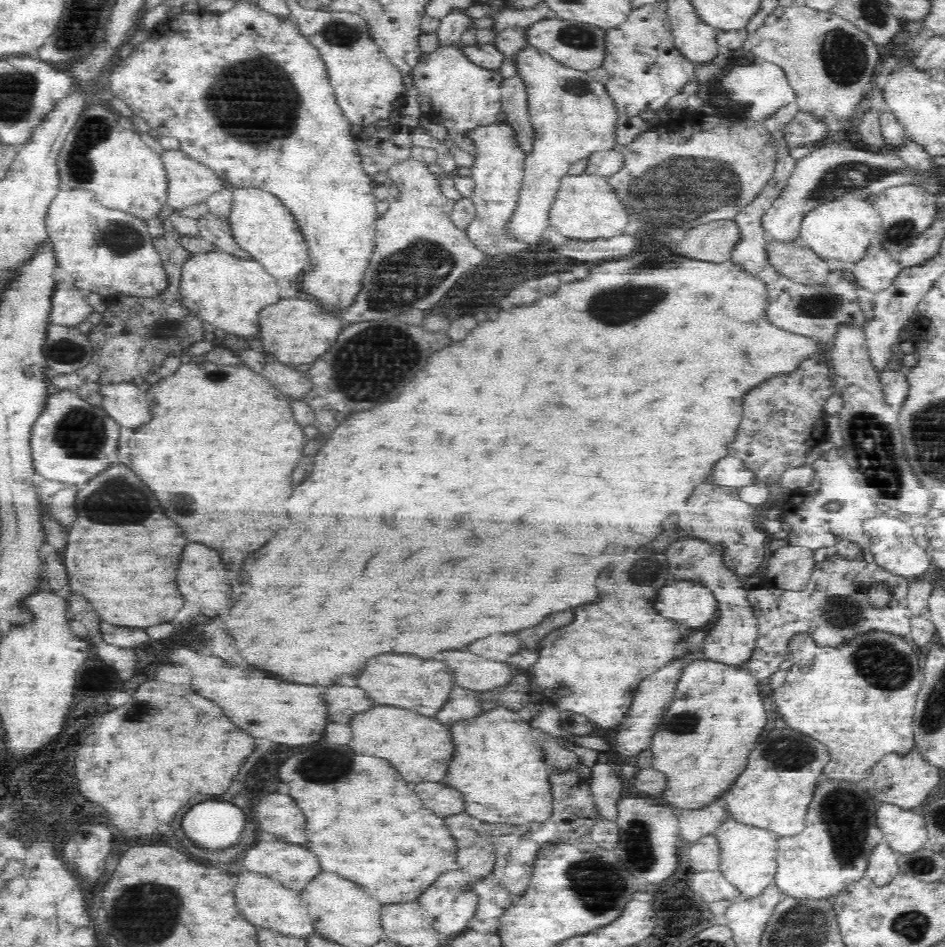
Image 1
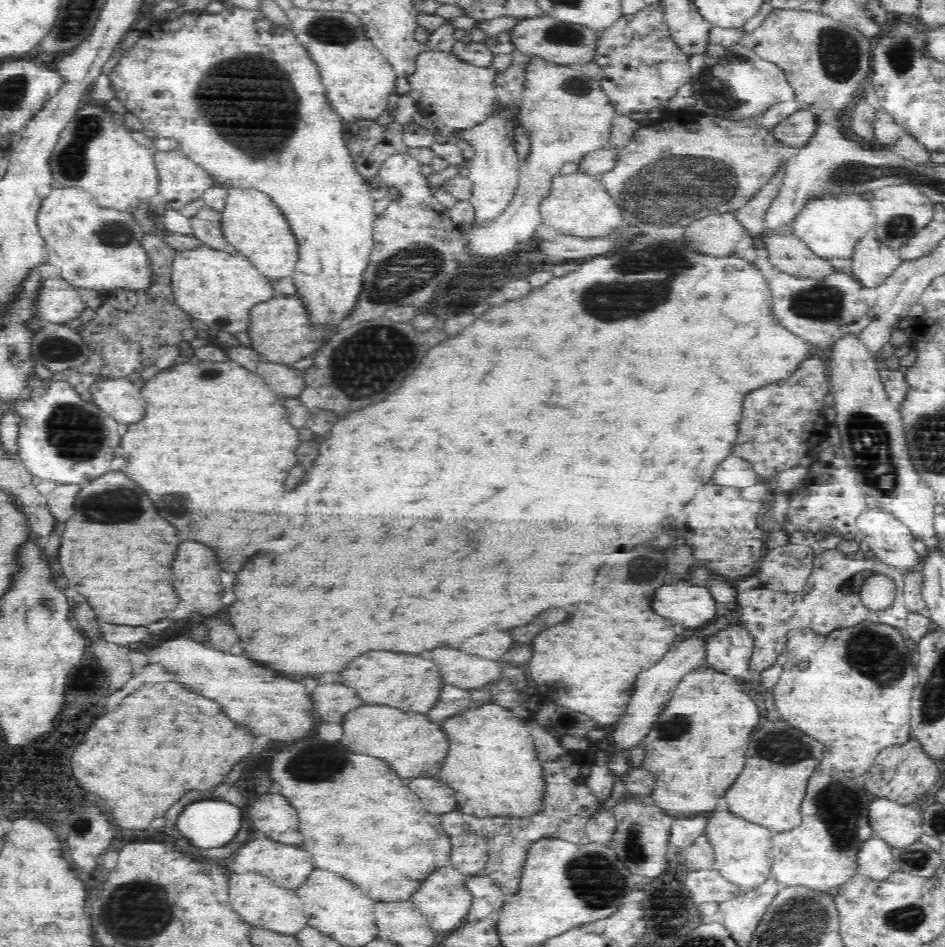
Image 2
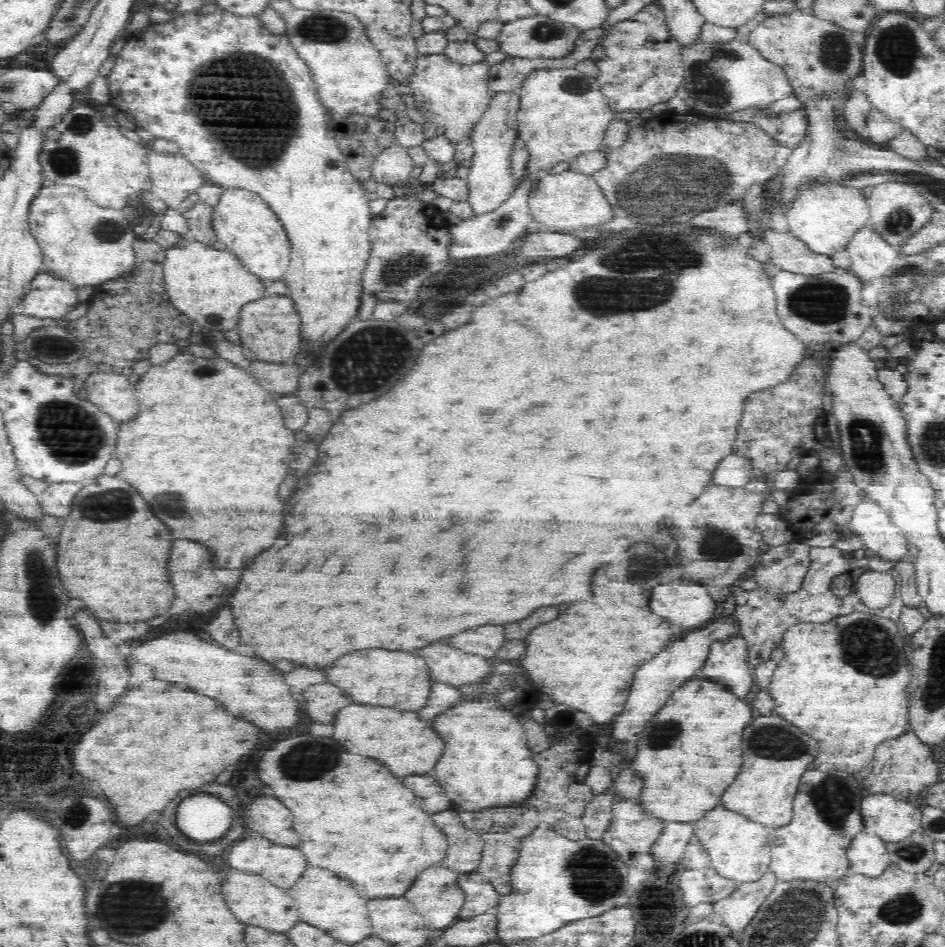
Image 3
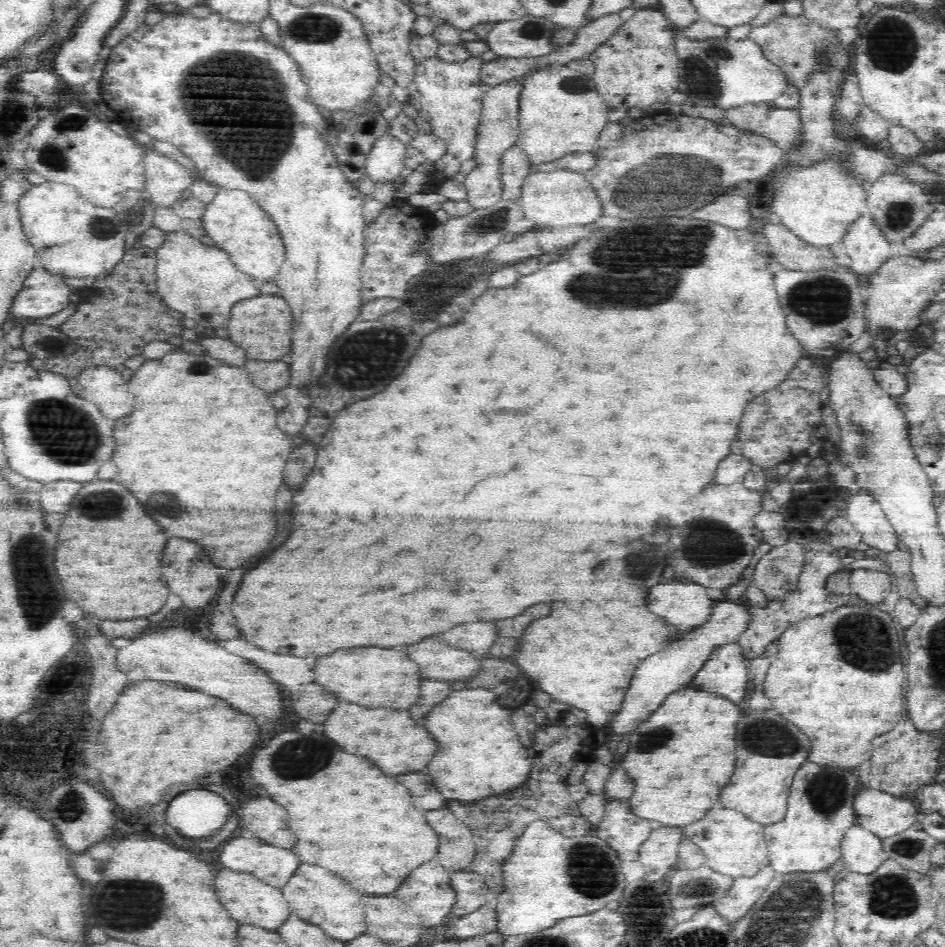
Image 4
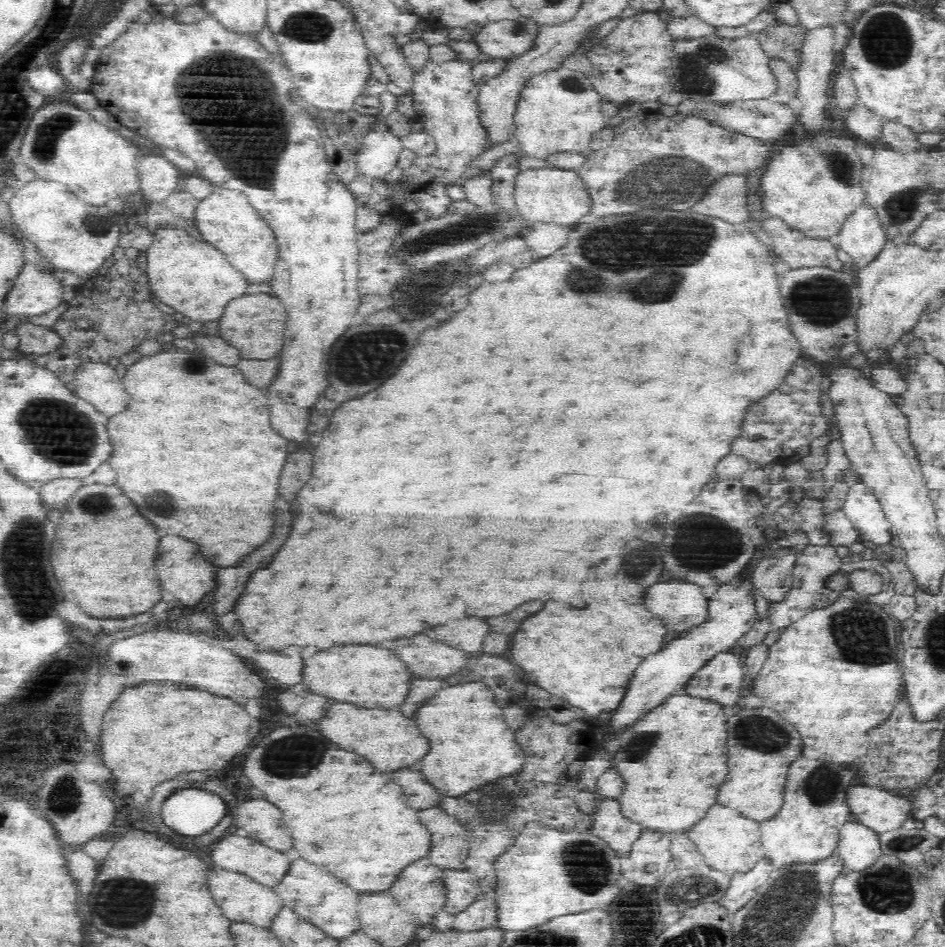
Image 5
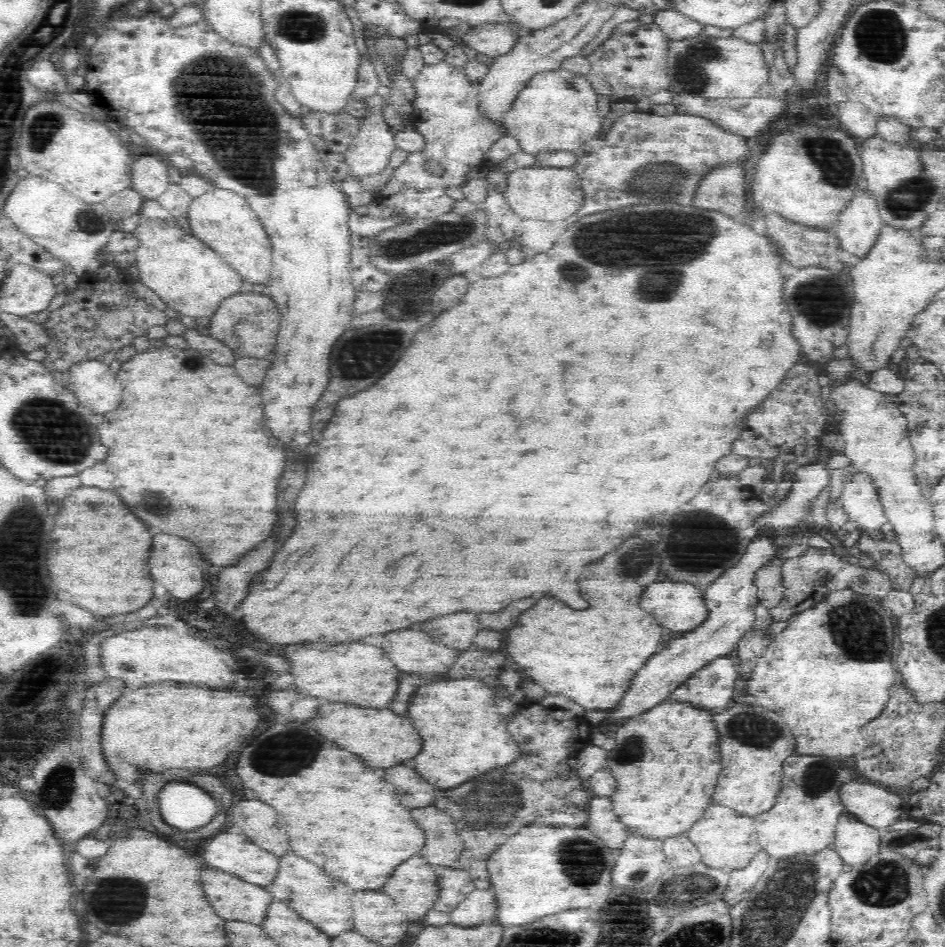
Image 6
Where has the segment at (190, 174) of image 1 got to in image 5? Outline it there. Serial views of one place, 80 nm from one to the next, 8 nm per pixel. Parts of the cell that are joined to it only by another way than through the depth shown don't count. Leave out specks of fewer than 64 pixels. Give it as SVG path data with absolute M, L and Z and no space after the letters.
M160 153L152 154L152 156L140 156L137 160L137 177L139 180L139 194L148 203L163 203L163 201L176 190L180 178L188 175L184 174L176 166L174 166L170 161L165 159L165 157Z

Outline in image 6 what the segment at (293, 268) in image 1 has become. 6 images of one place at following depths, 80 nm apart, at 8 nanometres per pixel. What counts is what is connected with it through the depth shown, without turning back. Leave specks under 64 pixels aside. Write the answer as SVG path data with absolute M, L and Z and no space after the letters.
M207 184L203 192L206 194L198 194L200 198L194 194L194 200L186 212L188 225L192 228L190 233L208 248L218 252L220 258L232 266L246 282L262 284L270 272L271 244L246 197L233 189L222 190L216 184Z

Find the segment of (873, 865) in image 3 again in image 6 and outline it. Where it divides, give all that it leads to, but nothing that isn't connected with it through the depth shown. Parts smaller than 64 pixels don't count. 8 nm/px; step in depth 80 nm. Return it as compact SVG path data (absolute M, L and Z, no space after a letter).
M847 812L838 816L832 847L846 864L864 864L872 855L879 853L879 846L879 829Z

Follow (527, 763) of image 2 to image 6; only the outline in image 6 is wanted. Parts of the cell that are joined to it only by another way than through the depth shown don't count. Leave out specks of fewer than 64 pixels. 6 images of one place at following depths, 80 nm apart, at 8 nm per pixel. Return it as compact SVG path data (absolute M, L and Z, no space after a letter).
M432 676L414 690L408 704L408 718L414 720L422 740L420 754L410 760L410 766L434 787L450 788L472 779L478 772L517 762L522 758L521 746L512 742L513 736L500 709L501 704L493 692L478 678Z

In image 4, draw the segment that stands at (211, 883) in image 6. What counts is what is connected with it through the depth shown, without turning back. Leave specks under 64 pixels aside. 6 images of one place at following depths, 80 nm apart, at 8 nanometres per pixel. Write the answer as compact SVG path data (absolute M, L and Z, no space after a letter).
M222 868L218 872L218 876L214 878L214 890L216 890L222 906L228 910L228 914L236 922L256 924L256 926L268 930L277 930L278 924L282 924L282 920L286 918L286 912L290 912L283 894L278 892L278 888L262 884L260 880L256 880L256 876L250 876L250 874L230 872L230 870Z

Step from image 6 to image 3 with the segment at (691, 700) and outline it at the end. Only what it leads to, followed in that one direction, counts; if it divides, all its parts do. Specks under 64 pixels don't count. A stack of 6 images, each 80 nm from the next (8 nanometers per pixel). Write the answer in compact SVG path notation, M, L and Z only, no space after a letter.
M741 635L710 646L710 652L699 674L723 686L726 692L742 699L753 683L747 648Z

